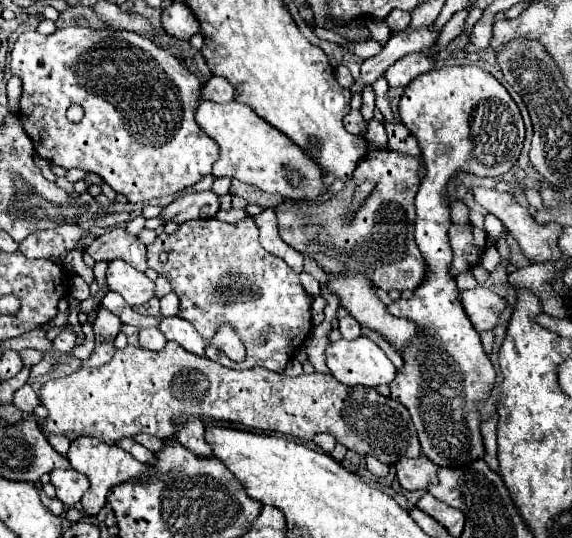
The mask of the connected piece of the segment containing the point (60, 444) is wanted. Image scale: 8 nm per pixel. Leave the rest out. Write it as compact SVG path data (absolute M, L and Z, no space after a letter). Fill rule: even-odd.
M49 435L47 441L53 445L55 451L59 451L61 455L67 455L67 451L69 451L69 443L71 443L71 441L69 441L65 435L63 435L63 437L61 437L61 435Z

